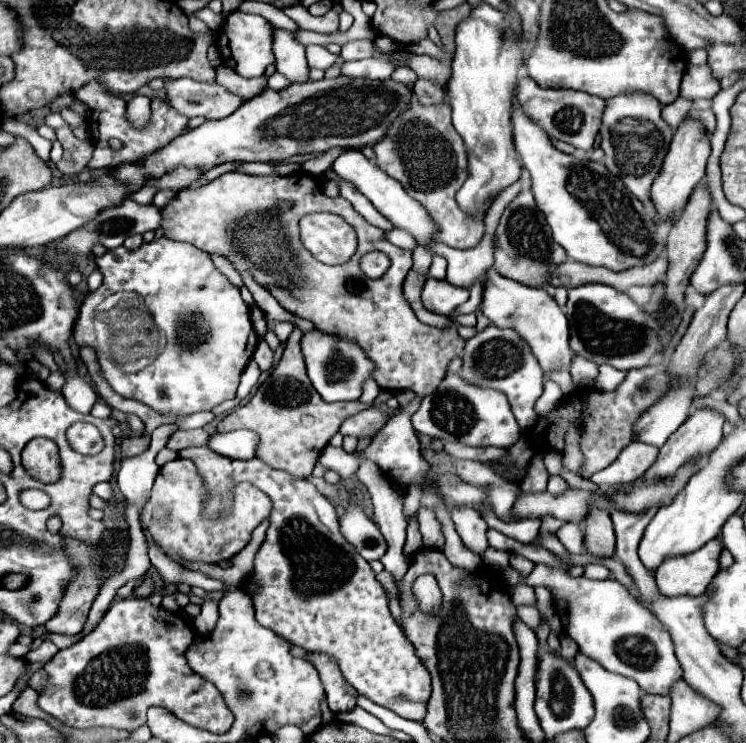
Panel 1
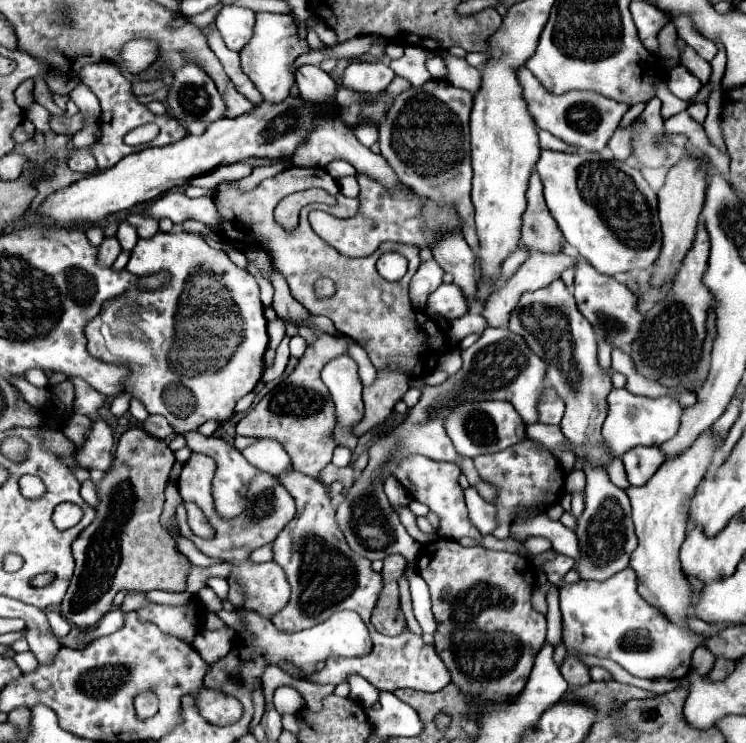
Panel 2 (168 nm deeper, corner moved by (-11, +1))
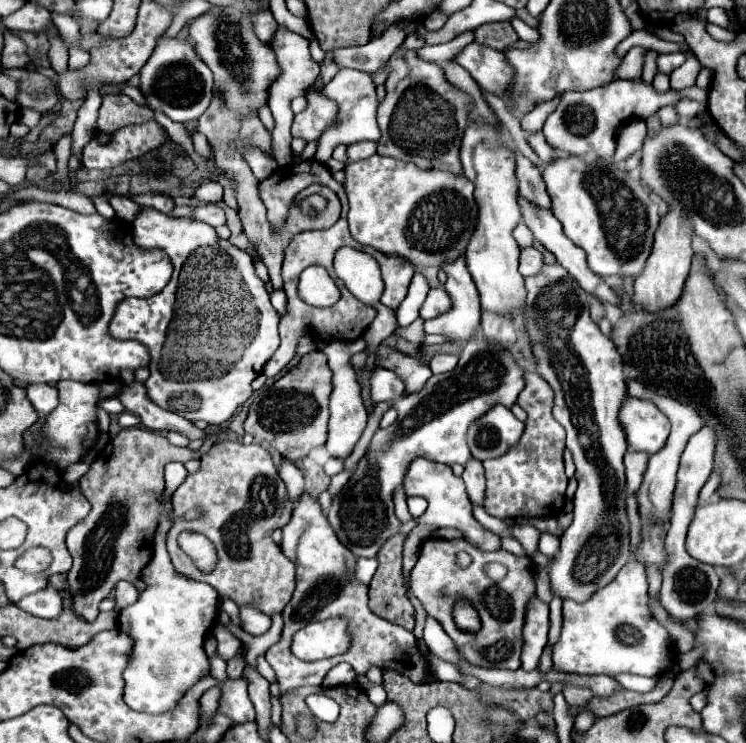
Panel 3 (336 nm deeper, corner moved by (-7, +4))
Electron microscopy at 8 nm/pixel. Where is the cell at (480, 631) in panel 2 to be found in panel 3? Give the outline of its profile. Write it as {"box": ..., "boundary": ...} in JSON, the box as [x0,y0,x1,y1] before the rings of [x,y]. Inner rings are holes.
{"box":[410,538,534,668],"boundary":[[[430,538],[422,544],[420,558],[410,572],[410,592],[422,602],[426,612],[436,618],[444,632],[454,640],[462,658],[476,666],[498,666],[498,668],[520,668],[520,652],[522,652],[522,626],[528,598],[534,596],[534,568],[530,558],[514,556],[506,550],[482,552],[468,544],[464,538],[458,540],[440,540]],[[458,550],[466,550],[472,556],[472,564],[468,568],[460,568],[456,564]],[[502,562],[508,568],[504,580],[494,582],[484,574],[484,564]],[[458,596],[470,598],[472,606],[478,610],[482,620],[480,632],[464,632],[454,624],[452,606]]]}

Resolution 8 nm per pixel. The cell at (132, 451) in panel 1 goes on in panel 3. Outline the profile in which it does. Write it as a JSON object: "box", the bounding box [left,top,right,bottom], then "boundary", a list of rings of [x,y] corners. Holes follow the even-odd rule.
{"box":[66,428,218,622],"boundary":[[[126,428],[104,446],[88,474],[80,478],[80,492],[92,504],[92,510],[82,522],[70,528],[66,546],[74,558],[74,566],[68,572],[74,610],[82,614],[86,622],[96,620],[98,604],[108,596],[118,580],[136,582],[142,568],[150,562],[150,550],[160,516],[160,506],[156,502],[158,494],[164,490],[164,466],[172,460],[202,458],[216,438],[218,434],[212,434],[200,450],[190,450],[172,446],[166,436],[160,436],[160,432]]]}

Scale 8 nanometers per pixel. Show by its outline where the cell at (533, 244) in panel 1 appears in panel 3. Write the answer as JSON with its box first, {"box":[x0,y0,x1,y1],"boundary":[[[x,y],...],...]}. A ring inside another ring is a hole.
{"box":[514,152,550,208],"boundary":[[[520,152],[514,154],[516,154],[516,178],[518,178],[520,194],[524,194],[524,198],[528,198],[530,202],[542,208],[550,208],[550,198],[544,186],[542,172]]]}

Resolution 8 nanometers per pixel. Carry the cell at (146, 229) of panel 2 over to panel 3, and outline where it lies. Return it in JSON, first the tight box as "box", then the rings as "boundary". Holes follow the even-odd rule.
{"box":[110,194,142,222],"boundary":[[[110,194],[110,204],[112,204],[112,208],[116,210],[116,216],[118,218],[122,218],[122,220],[126,220],[126,222],[132,222],[136,216],[138,216],[138,212],[142,210],[136,202],[132,202],[128,196],[118,196],[118,194]]]}

